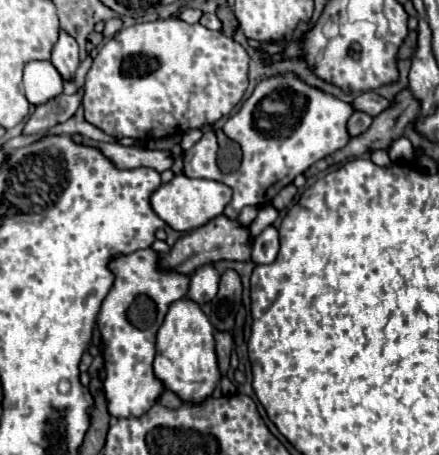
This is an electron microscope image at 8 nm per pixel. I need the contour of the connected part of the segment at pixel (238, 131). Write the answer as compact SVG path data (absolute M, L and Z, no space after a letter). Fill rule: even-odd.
M295 74L267 78L257 84L253 94L233 116L229 116L223 126L223 132L231 140L239 142L243 150L243 162L239 170L223 174L217 168L217 138L209 130L199 142L195 142L191 150L183 154L183 174L189 178L207 178L227 184L233 190L233 198L225 206L223 214L235 220L241 208L261 208L263 204L269 204L283 186L293 182L297 174L303 174L317 160L341 150L351 140L347 132L347 120L353 112L355 110L351 104L307 86Z

